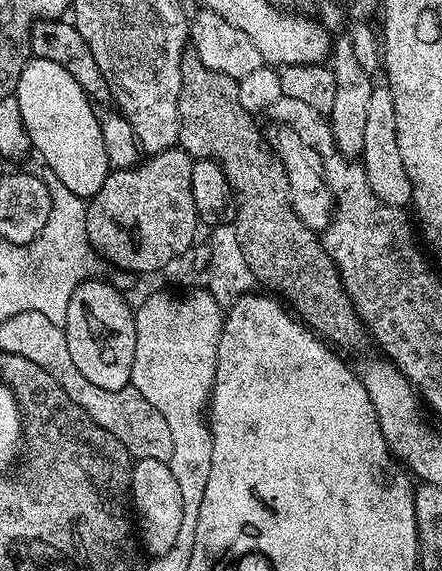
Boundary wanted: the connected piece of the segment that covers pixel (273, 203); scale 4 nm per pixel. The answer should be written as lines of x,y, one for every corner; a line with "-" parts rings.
194,51
185,52
180,74
182,83
178,95
179,148
185,149
193,159
210,159
222,167
232,188
232,194
236,197
234,224
238,243
255,280
289,306
296,305
295,312
300,320
337,350
350,349
354,353
362,352
367,345
370,345
370,334
364,326
364,320
356,314
350,295
346,295
346,287
340,278
340,269
324,250
324,242
318,236
317,230
306,227
306,223
298,219
290,199
290,187
284,164
280,162
279,156
273,152
270,145
264,142
259,127
252,125
253,114
247,113
239,102
237,78
227,77
218,71
210,71
210,67
206,67

